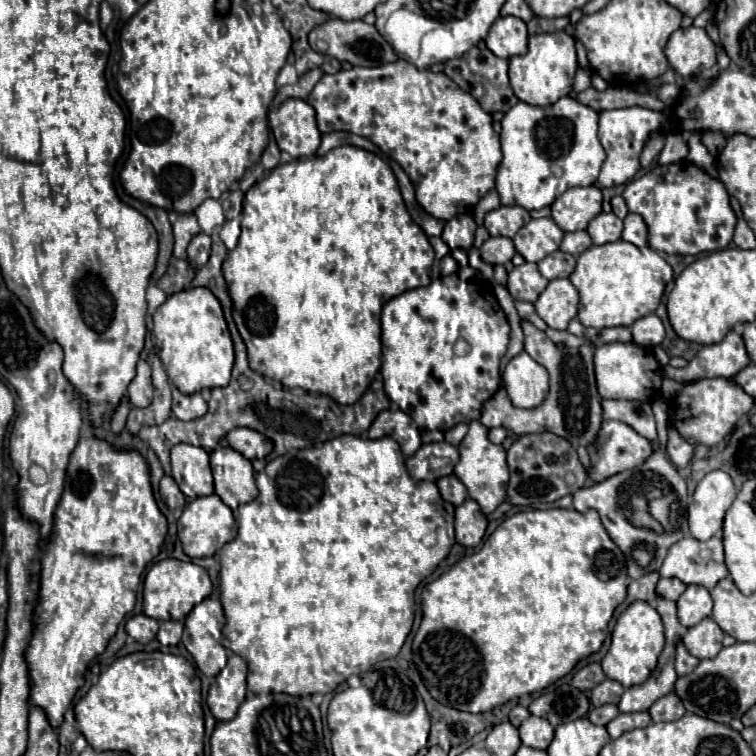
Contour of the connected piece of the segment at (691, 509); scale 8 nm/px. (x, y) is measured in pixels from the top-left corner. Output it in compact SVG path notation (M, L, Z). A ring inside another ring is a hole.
M722 470L708 472L698 482L692 502L688 504L690 534L696 540L710 540L712 536L720 534L724 514L732 506L734 498L736 488L732 478Z

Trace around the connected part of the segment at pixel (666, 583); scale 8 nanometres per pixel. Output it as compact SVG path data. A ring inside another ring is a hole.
M660 578L656 586L656 592L668 600L678 600L684 590L686 590L686 584L680 582L678 578Z

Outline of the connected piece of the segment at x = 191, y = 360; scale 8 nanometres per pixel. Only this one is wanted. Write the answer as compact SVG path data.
M190 288L176 292L152 316L152 336L168 378L184 394L202 388L228 386L234 364L234 346L220 300L208 288Z

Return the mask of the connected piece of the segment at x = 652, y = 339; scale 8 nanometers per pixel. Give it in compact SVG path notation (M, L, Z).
M648 314L640 320L636 320L632 326L632 338L640 346L658 346L664 340L664 324L656 314Z

